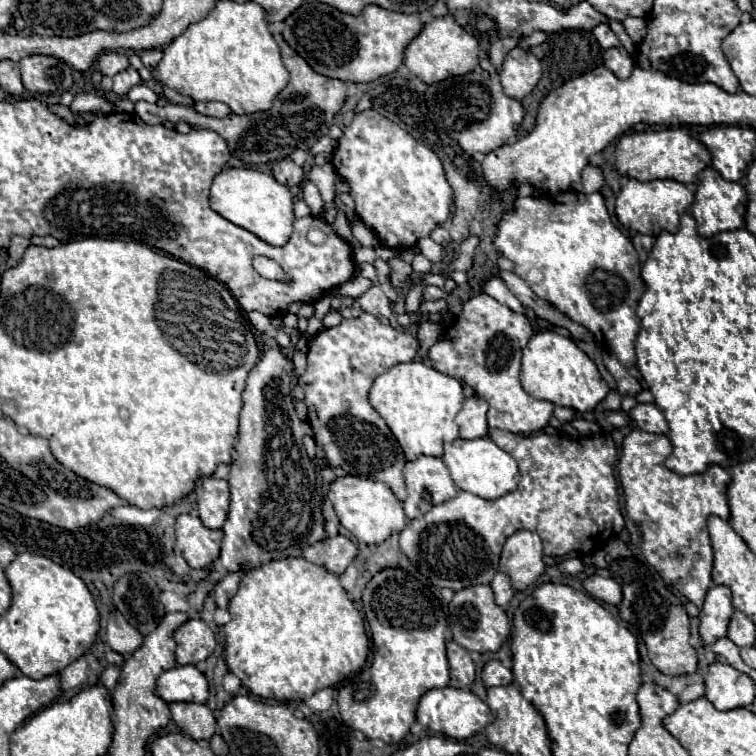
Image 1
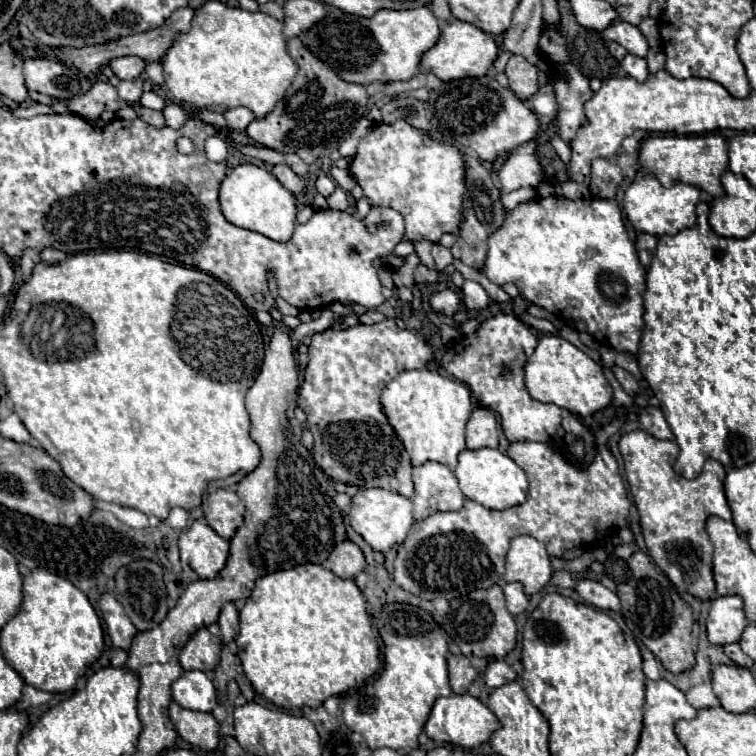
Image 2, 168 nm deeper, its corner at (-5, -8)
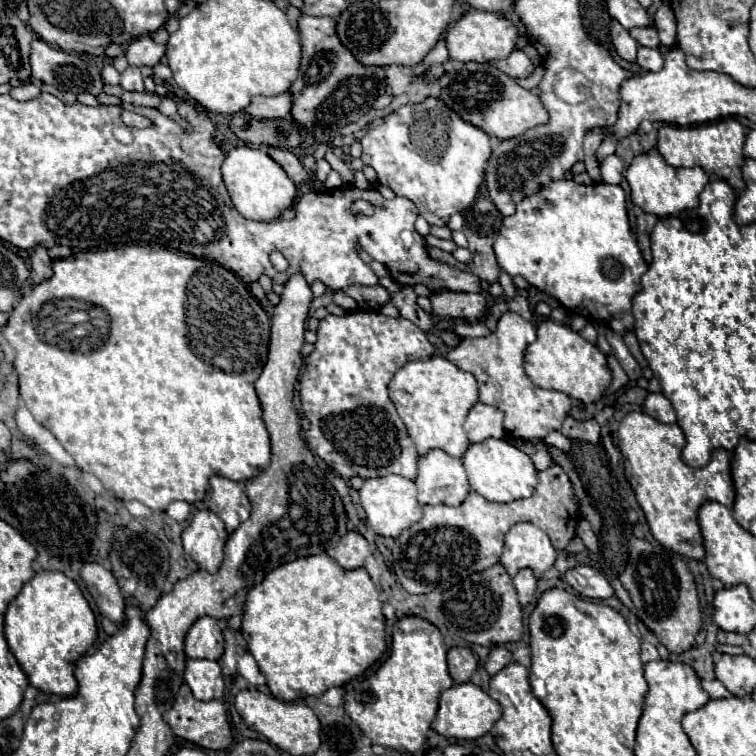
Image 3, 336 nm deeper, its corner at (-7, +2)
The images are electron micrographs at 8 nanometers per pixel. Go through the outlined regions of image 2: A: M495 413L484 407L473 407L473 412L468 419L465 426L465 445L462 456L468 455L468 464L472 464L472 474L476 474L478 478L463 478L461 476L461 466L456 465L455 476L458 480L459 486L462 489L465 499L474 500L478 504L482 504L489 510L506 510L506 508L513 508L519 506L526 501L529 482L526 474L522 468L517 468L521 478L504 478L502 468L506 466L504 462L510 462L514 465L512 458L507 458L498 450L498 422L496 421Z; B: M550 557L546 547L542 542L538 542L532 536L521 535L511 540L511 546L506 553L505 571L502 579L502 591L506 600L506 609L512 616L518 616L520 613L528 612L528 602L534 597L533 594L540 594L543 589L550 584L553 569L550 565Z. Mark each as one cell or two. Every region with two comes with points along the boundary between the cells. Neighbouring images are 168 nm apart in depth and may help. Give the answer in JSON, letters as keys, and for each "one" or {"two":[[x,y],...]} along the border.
{"A":{"two":[[466,449],[477,449],[479,447],[493,447],[496,449]]},"B":{"two":[[504,583],[518,581],[523,586],[523,591],[530,598]]}}

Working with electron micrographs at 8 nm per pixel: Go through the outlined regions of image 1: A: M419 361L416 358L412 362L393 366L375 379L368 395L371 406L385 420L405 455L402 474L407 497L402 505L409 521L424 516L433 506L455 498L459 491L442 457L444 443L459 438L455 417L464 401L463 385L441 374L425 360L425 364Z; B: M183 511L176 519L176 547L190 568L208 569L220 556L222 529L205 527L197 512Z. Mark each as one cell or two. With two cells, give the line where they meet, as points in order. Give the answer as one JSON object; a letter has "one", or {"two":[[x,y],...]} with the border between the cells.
{"A":{"two":[[441,457],[421,454],[415,459],[406,461]]},"B":"one"}

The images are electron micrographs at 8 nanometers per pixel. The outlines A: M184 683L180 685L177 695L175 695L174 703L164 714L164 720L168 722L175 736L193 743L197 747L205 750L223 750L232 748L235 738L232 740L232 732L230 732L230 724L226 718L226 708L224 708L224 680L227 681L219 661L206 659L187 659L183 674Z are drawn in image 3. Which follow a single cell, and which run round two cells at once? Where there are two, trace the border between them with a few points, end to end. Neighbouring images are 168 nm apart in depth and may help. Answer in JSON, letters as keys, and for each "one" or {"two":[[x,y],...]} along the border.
{"A":{"two":[[184,683],[197,699],[205,701],[220,698],[223,700]]}}

